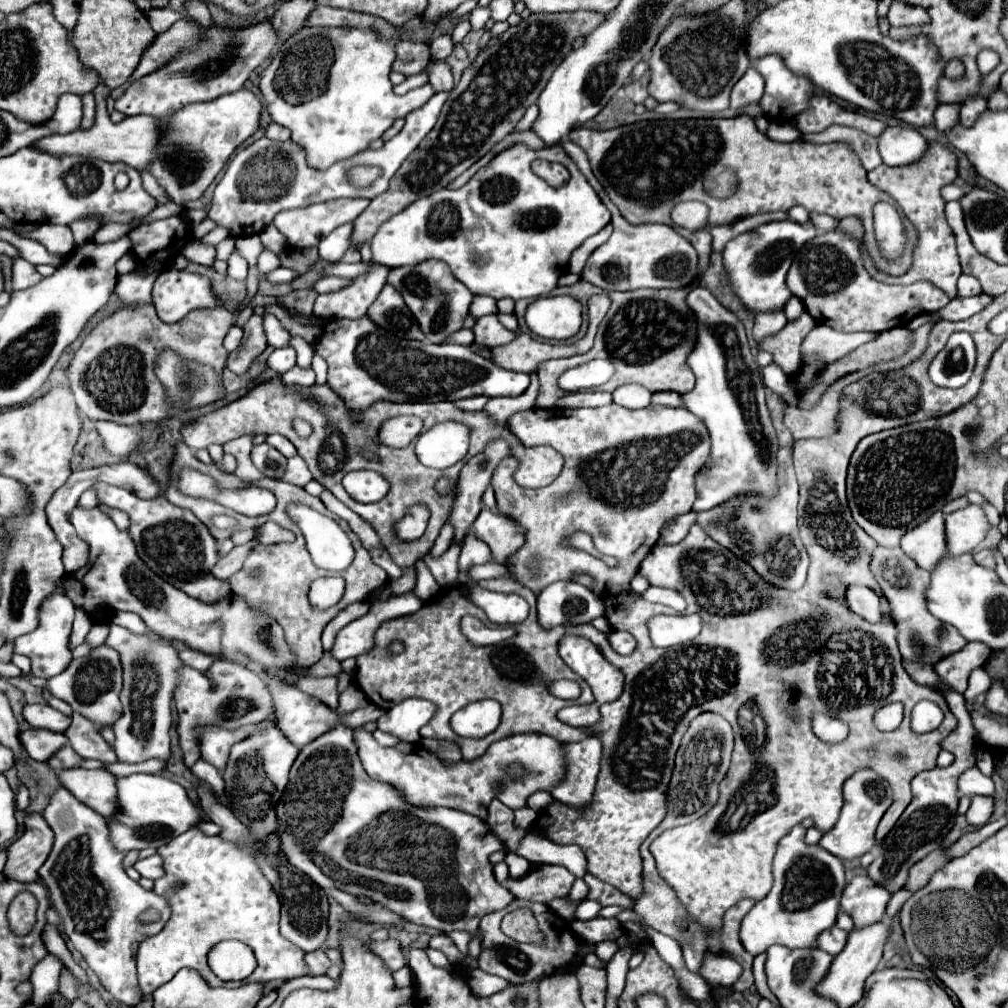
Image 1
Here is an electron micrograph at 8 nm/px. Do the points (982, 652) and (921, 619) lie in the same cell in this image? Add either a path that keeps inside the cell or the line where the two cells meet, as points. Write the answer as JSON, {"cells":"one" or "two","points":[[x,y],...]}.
{"cells":"two","points":[[935,668],[937,663],[942,662],[948,656],[962,651],[968,642]]}

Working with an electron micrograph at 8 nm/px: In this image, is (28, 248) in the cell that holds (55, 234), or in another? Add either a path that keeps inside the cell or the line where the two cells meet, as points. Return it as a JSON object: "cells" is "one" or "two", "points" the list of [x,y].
{"cells":"two","points":[[24,233],[42,243],[51,255],[66,259]]}

